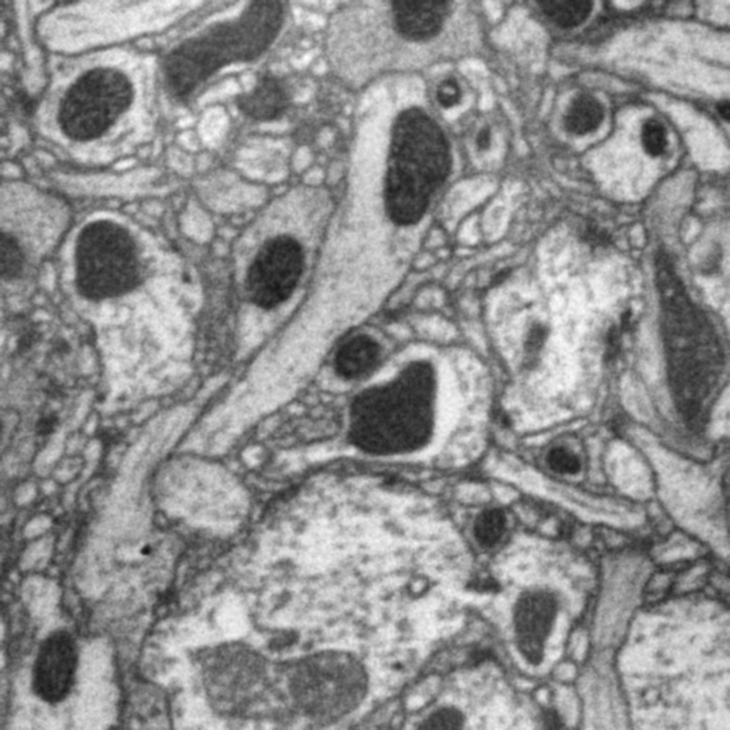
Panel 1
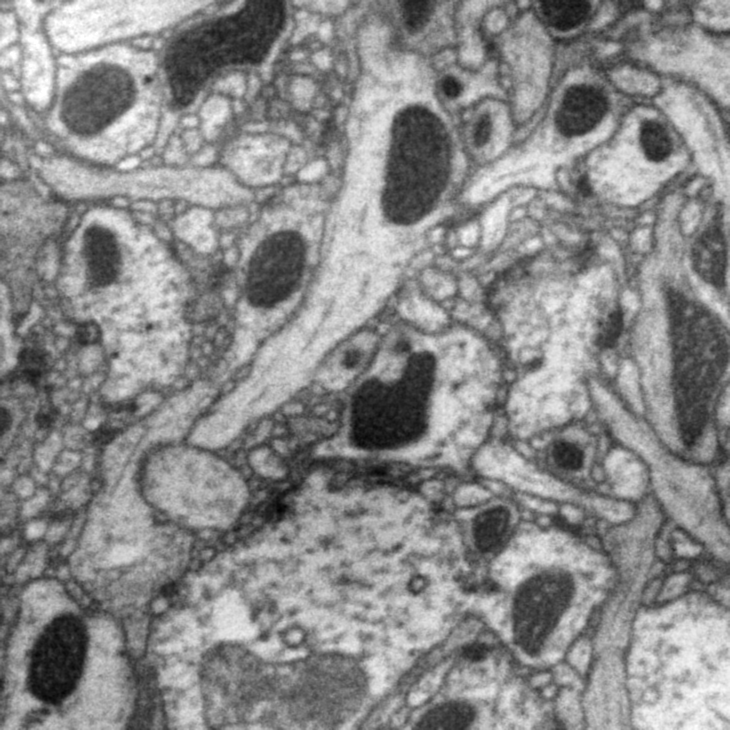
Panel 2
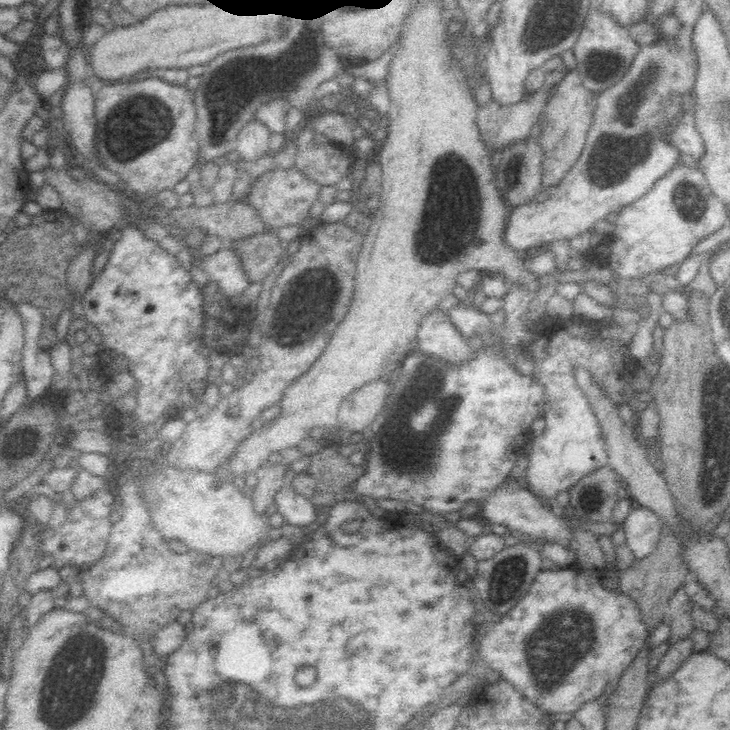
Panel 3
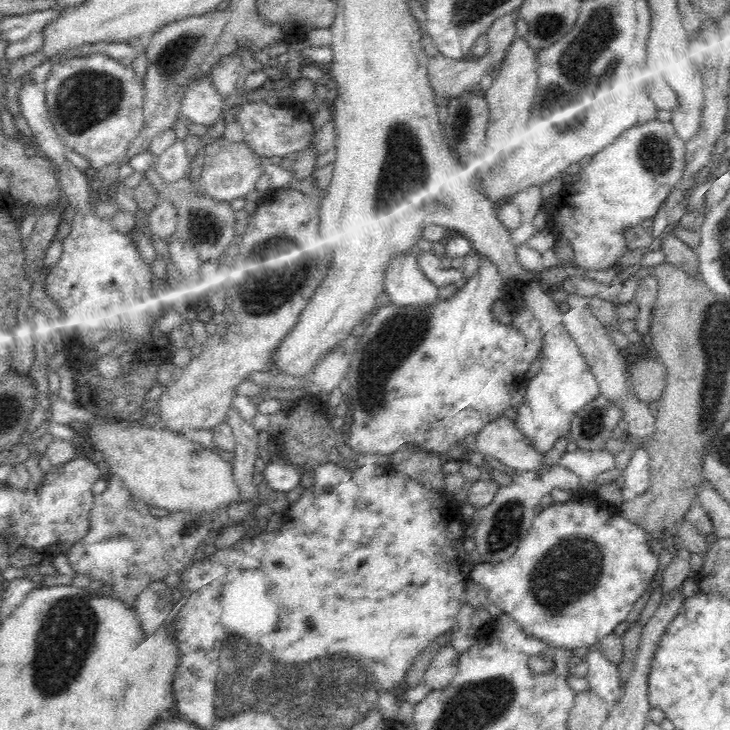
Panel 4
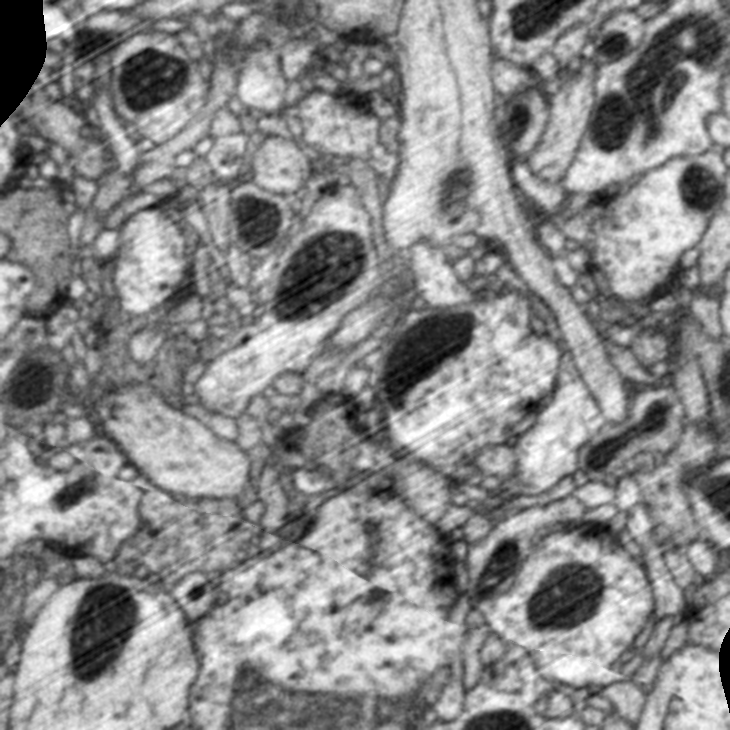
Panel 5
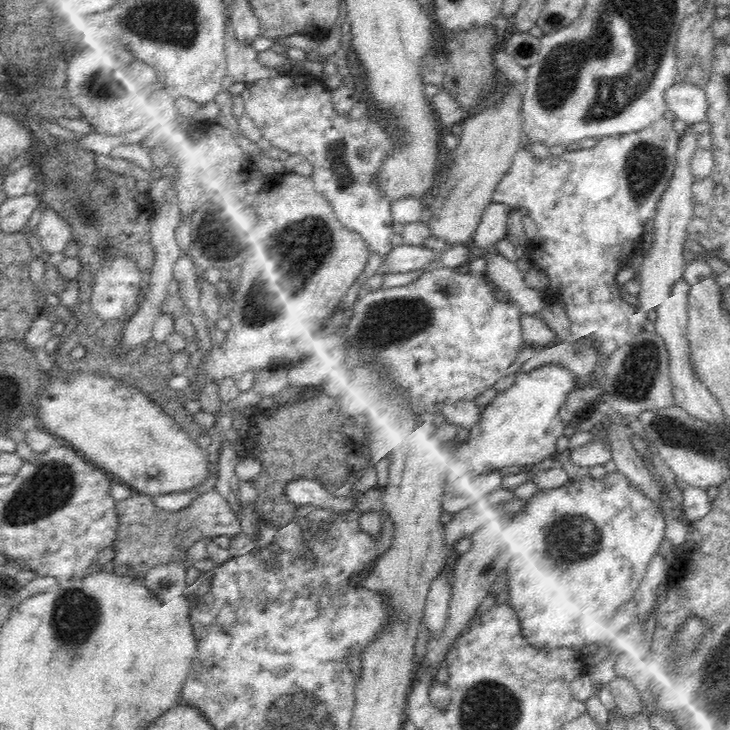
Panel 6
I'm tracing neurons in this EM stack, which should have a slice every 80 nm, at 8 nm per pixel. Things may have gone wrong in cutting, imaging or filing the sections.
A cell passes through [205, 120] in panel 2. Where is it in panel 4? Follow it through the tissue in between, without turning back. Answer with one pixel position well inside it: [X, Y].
[201, 104]

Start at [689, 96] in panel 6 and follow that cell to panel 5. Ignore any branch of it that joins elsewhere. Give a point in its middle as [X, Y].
[729, 133]

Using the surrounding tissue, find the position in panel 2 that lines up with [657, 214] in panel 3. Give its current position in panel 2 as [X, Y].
[625, 159]

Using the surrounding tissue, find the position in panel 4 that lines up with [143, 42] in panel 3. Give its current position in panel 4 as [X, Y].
[87, 20]

